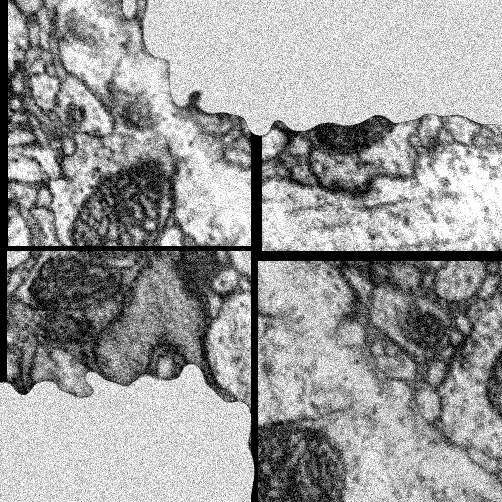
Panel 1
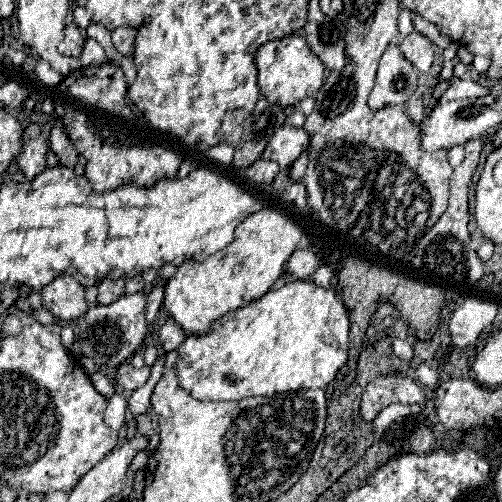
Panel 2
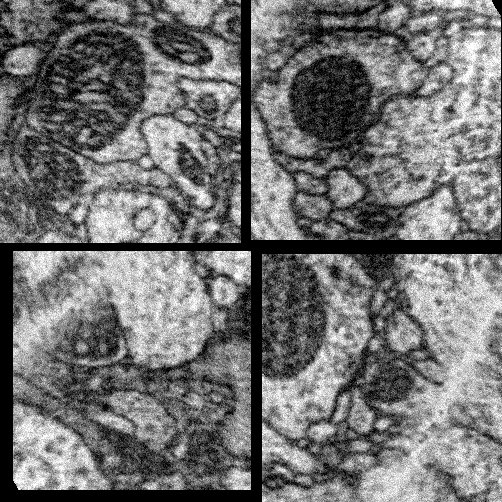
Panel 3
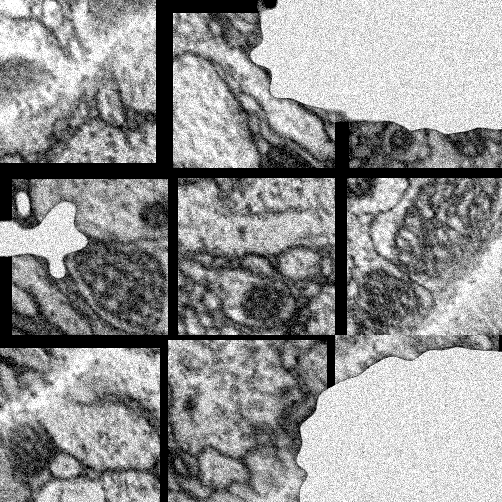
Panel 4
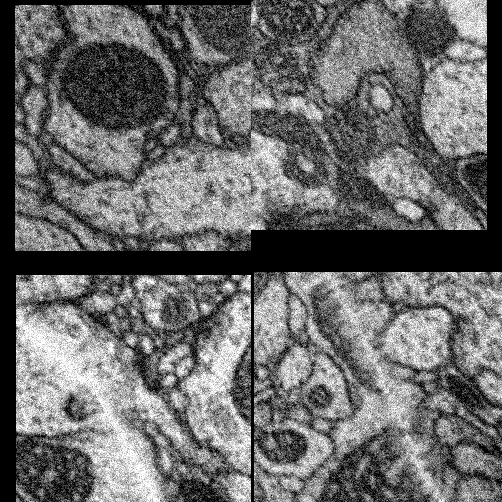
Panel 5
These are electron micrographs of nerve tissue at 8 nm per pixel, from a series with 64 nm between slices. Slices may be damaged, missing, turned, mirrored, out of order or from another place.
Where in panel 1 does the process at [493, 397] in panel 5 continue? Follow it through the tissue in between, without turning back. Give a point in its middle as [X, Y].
[268, 144]

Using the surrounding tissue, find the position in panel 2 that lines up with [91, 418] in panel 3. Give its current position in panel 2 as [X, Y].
[375, 443]

